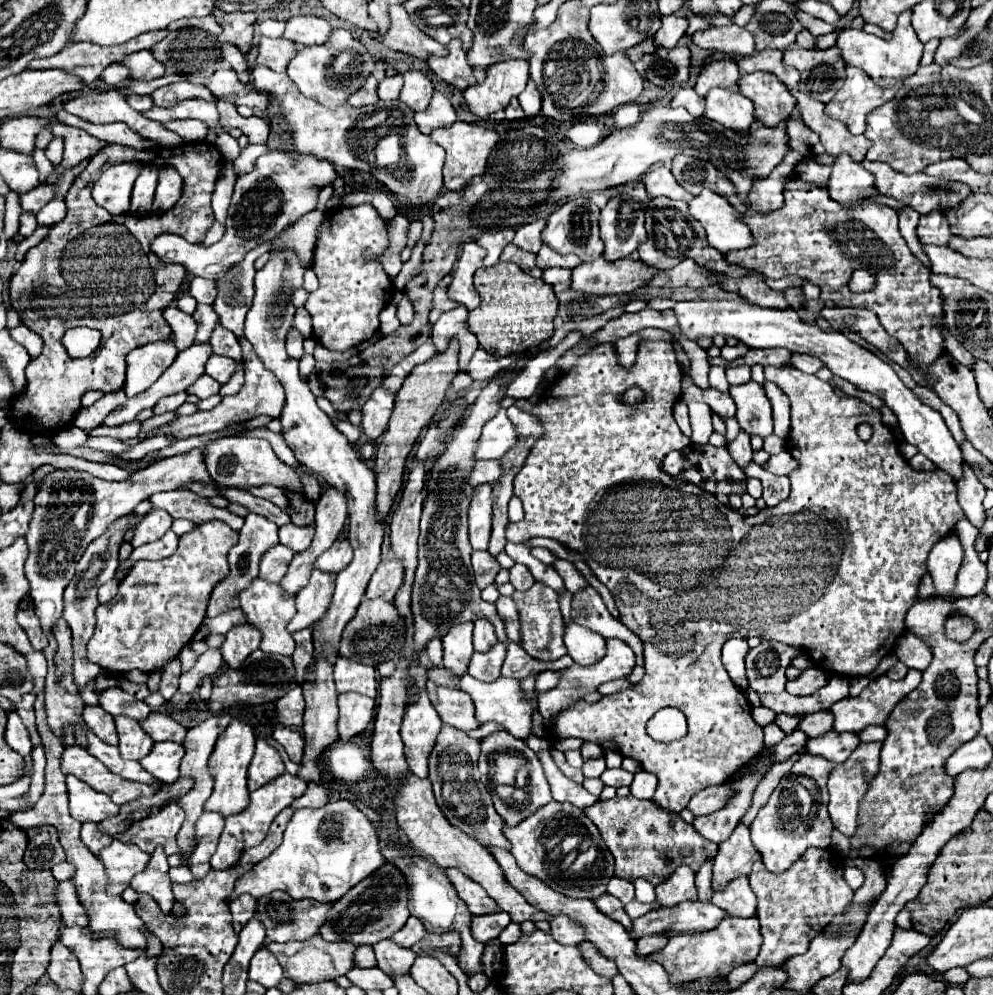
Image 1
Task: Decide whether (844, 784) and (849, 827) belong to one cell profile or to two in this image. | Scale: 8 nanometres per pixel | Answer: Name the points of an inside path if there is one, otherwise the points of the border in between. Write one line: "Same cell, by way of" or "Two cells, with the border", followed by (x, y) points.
Same cell, by way of (852, 806)

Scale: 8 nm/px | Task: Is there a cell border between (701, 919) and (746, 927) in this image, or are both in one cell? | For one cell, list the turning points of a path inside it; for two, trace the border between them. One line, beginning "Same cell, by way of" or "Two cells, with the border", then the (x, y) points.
Two cells, with the border (670, 935), (685, 932), (708, 932), (713, 930), (713, 928), (716, 928), (720, 923), (722, 923), (723, 918), (726, 918), (730, 915)

